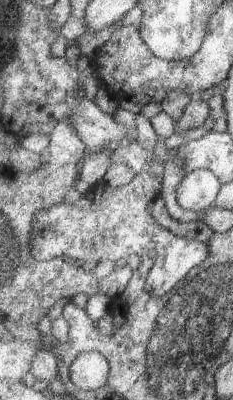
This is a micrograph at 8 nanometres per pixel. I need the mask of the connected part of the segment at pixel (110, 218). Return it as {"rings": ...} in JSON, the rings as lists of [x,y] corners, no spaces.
{"rings":[[[148,168],[142,169],[126,186],[113,188],[105,183],[90,187],[78,202],[71,205],[61,203],[39,211],[33,221],[33,233],[31,237],[32,257],[37,261],[50,261],[55,258],[75,260],[78,263],[85,261],[105,262],[112,261],[117,265],[122,264],[129,255],[147,256],[155,253],[156,260],[153,268],[148,273],[146,292],[153,297],[163,297],[167,291],[173,289],[175,283],[182,281],[189,271],[205,263],[211,255],[211,247],[204,245],[195,239],[186,239],[175,236],[173,231],[161,227],[157,219],[149,213],[149,205],[161,198],[164,182],[162,177],[153,175]]]}

